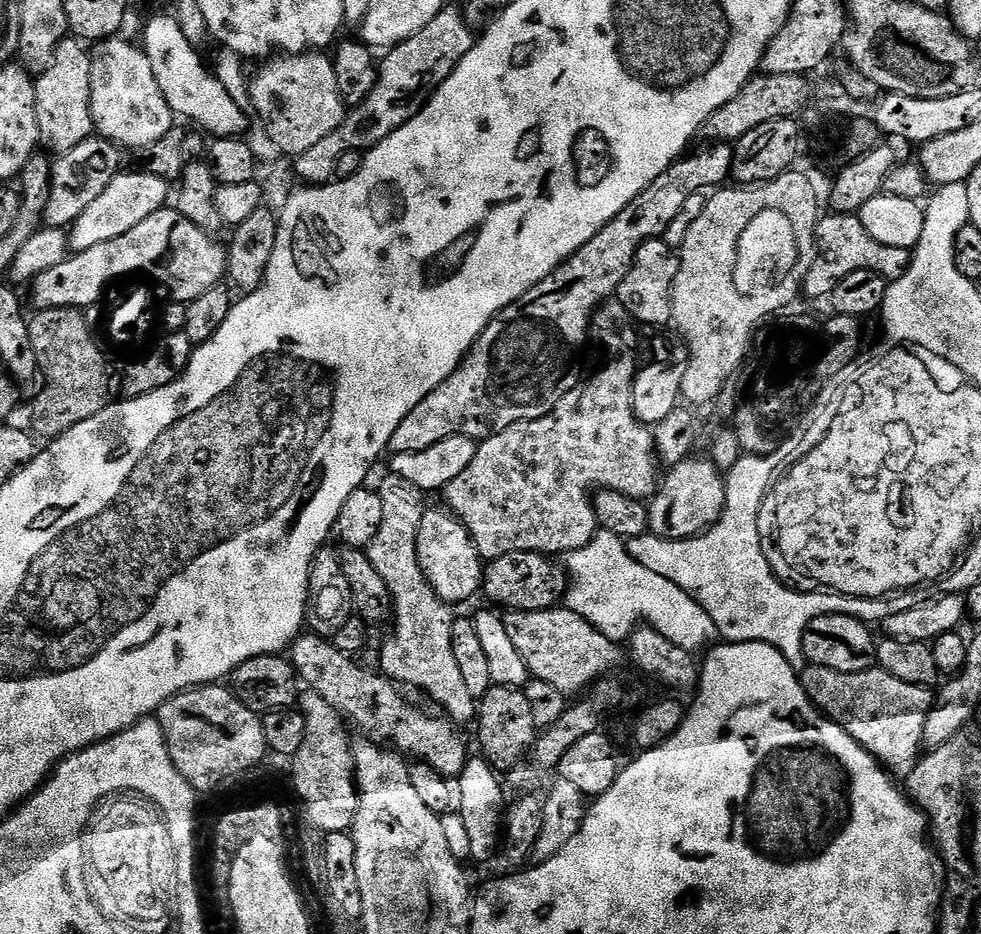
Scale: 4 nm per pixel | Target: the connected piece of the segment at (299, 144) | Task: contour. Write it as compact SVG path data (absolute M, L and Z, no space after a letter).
M323 51L303 54L280 54L259 65L260 73L251 77L249 98L251 111L257 112L277 153L295 158L306 154L310 146L322 142L342 126L346 105L334 78L332 56Z

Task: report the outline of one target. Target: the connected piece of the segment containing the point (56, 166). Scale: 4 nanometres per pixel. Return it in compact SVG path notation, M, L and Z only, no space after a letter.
M93 138L82 142L82 146L74 146L74 150L63 153L53 163L52 185L50 186L50 198L46 202L44 211L44 224L50 228L67 229L110 186L110 182L121 171L121 149L111 140Z

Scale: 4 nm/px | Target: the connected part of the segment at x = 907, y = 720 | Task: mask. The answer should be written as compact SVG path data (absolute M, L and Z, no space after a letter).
M808 664L799 677L813 704L865 748L889 776L902 782L914 770L922 755L926 718L934 703L932 688L902 682L902 678L894 678L894 674L879 666L842 674L826 670L826 666Z

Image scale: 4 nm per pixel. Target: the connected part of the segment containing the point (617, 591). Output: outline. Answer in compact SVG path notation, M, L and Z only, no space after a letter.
M597 531L596 537L582 546L582 550L567 553L566 560L569 579L567 608L593 624L611 640L627 641L641 622L658 630L662 638L670 638L676 648L690 653L695 653L696 648L707 649L717 639L714 618L702 610L698 601L690 598L686 590L670 582L670 578L662 578L662 574L646 570L642 562L634 562L628 553L626 541L618 534Z

